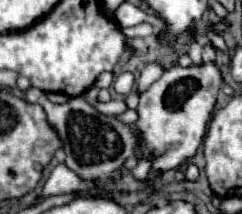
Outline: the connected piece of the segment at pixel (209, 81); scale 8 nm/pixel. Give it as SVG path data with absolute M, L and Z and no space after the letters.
M203 63L201 67L193 65L187 69L173 65L165 69L163 75L139 97L133 129L139 137L137 153L143 159L151 159L151 169L179 169L197 153L215 107L219 87L221 75L215 63Z

